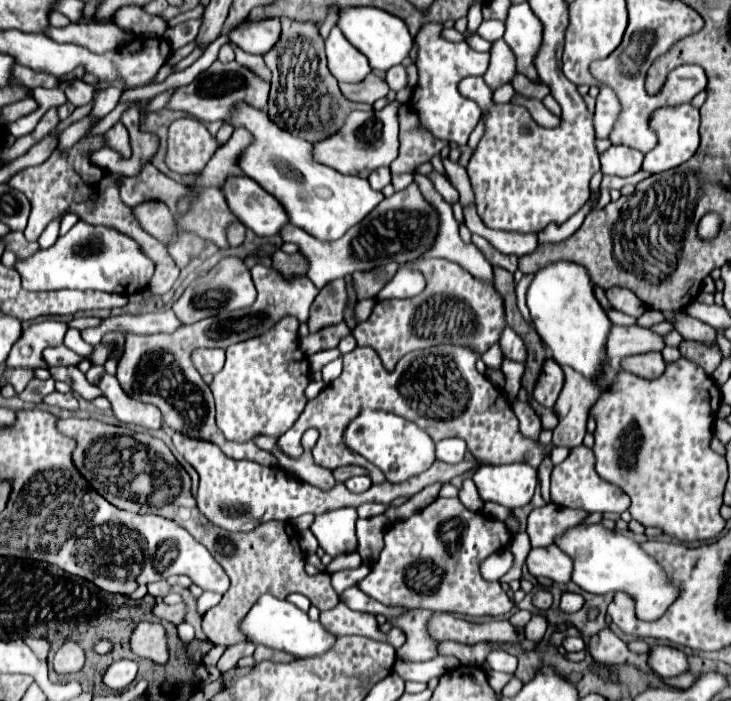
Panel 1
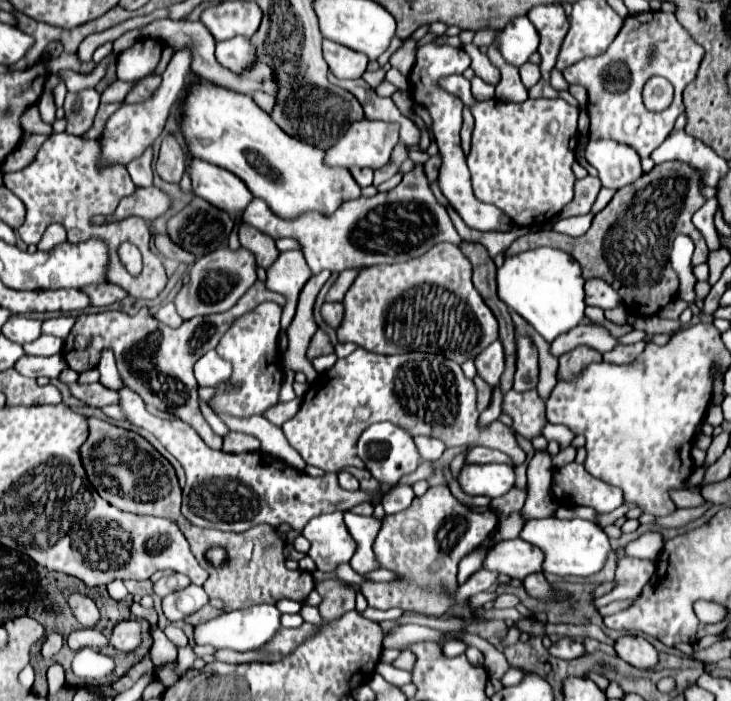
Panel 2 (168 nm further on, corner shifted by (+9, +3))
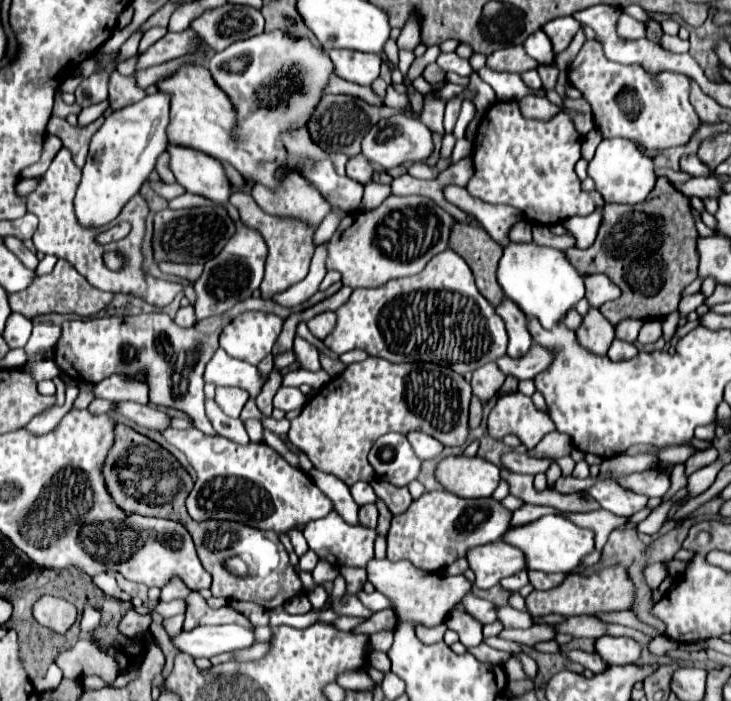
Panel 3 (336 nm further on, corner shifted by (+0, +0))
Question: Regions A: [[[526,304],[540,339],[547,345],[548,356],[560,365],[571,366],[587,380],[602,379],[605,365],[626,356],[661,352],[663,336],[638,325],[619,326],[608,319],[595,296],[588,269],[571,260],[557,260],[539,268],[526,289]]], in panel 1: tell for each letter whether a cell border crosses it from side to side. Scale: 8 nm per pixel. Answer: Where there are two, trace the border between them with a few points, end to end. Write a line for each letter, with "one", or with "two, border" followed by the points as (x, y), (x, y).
A: two, border (612, 323), (606, 336), (604, 349), (606, 355), (613, 360)

